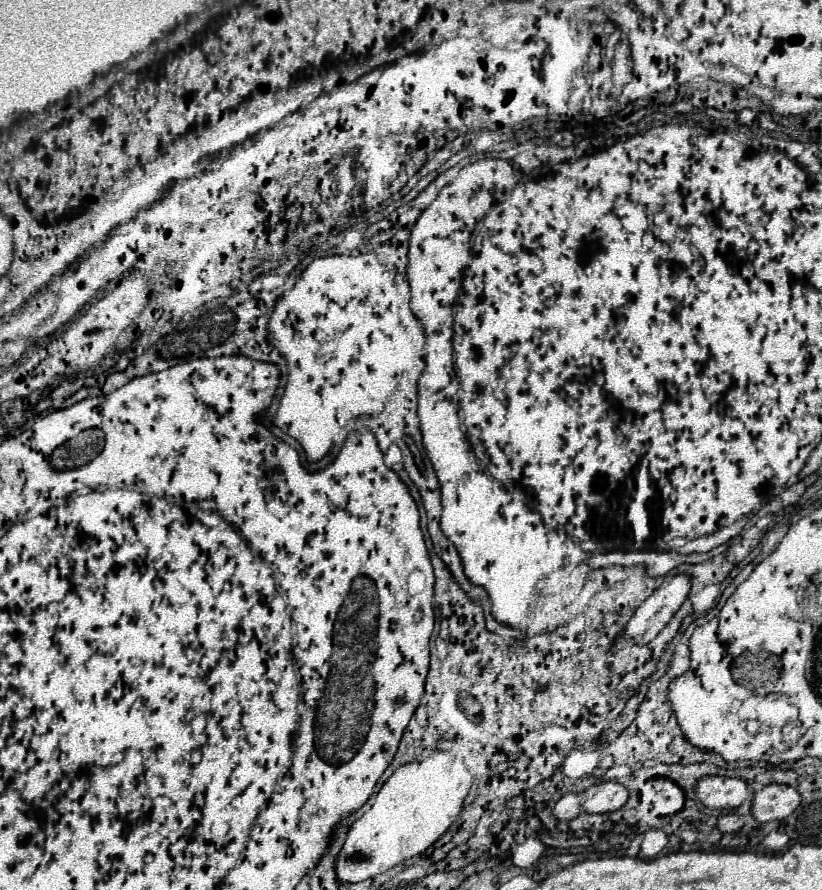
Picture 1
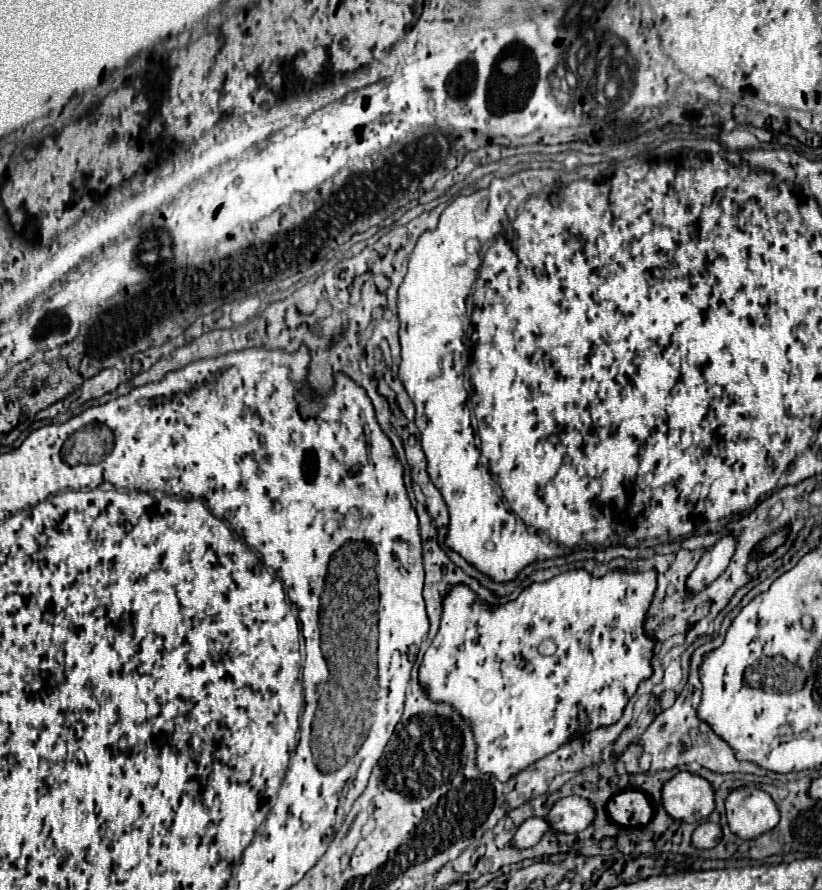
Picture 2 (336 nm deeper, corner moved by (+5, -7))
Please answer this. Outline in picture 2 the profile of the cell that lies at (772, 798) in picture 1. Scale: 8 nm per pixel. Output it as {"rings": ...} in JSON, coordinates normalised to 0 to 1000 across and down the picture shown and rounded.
{"rings":[[[920,884],[893,887],[883,898],[888,934],[903,943],[917,943],[949,922],[949,911],[939,896]]]}

